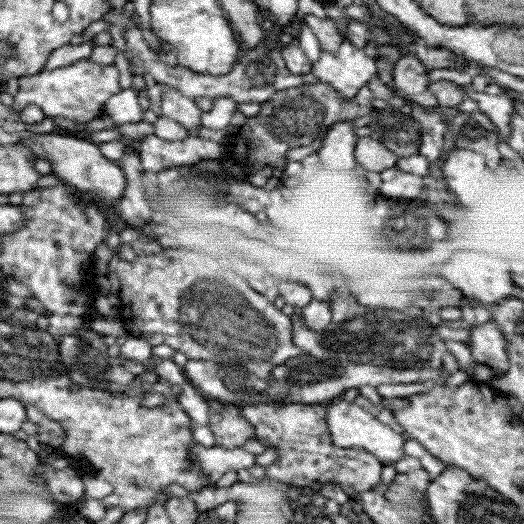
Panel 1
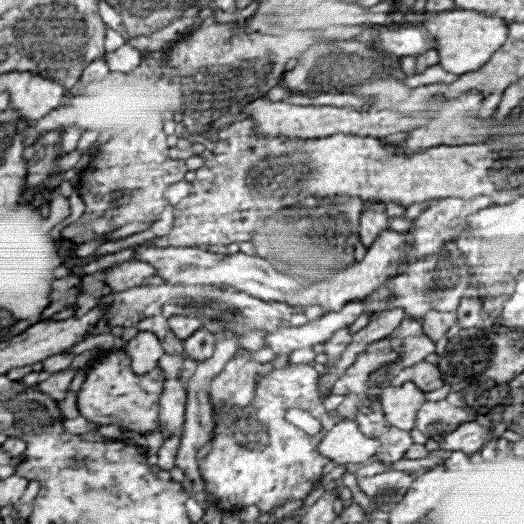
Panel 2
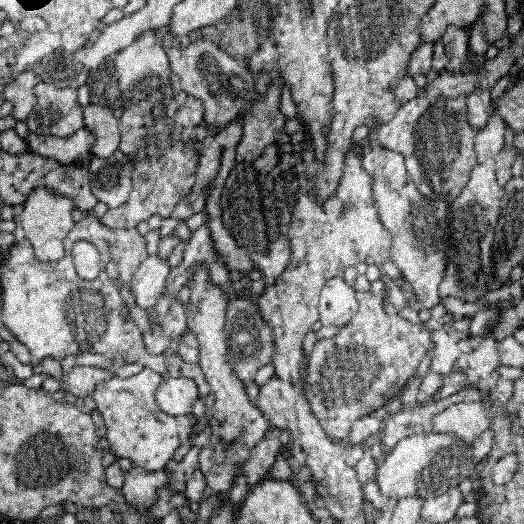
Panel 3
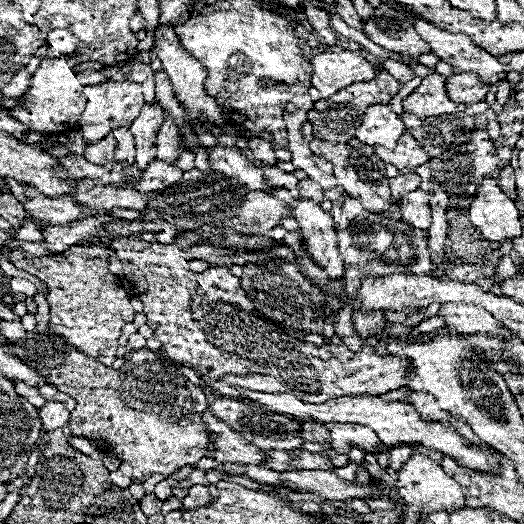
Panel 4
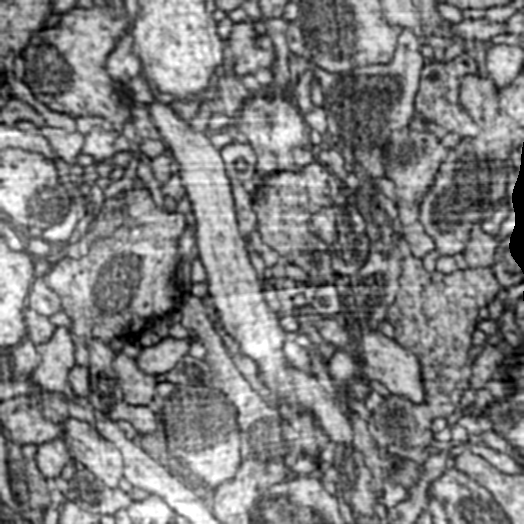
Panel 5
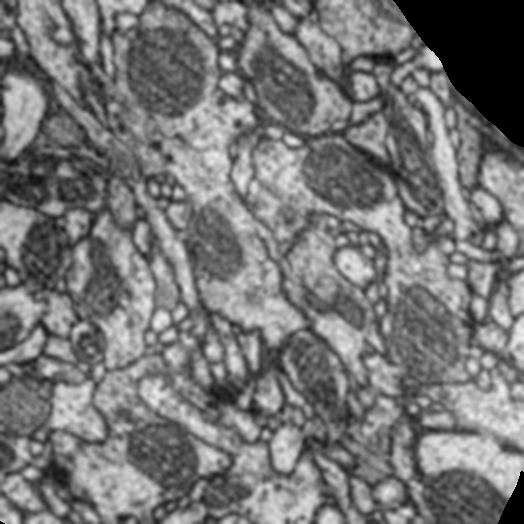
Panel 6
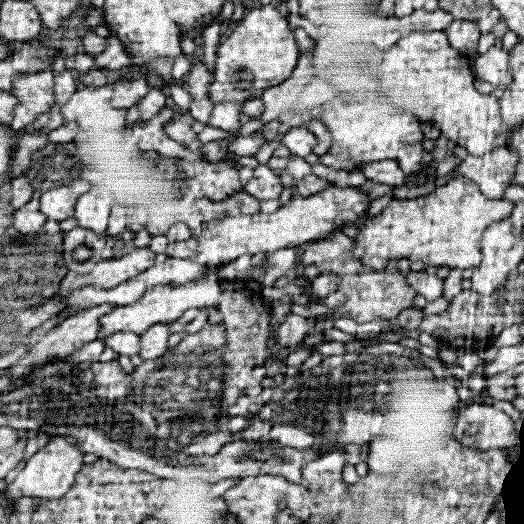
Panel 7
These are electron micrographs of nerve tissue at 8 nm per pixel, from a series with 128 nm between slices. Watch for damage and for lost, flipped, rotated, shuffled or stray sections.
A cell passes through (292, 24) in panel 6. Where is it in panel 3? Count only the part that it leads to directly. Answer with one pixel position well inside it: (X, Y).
(480, 105)

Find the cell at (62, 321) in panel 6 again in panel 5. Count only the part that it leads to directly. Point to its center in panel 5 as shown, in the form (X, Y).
(138, 387)

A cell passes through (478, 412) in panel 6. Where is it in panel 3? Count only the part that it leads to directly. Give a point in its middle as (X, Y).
(285, 407)

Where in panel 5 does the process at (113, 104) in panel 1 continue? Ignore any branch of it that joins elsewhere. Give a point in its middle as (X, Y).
(99, 144)

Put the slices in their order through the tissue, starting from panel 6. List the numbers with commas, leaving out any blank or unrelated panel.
6, 3, 2, 4, 1, 7, 5

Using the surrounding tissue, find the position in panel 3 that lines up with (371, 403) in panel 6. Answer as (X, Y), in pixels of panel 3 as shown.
(259, 427)

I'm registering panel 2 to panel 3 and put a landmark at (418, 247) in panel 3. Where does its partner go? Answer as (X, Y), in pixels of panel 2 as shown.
(247, 121)

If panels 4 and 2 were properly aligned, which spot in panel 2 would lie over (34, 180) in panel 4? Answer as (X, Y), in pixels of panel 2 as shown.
(100, 306)

